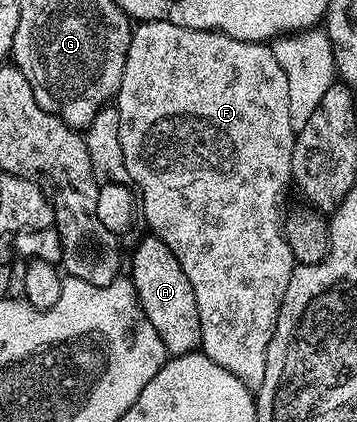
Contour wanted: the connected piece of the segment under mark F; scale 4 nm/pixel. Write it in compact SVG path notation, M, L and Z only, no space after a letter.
M139 22L131 31L125 72L121 76L119 93L113 99L113 106L120 114L121 147L128 179L141 195L141 218L143 214L151 229L148 231L154 237L169 244L169 252L177 256L181 272L185 272L185 276L189 276L189 284L193 284L193 296L197 296L197 316L201 316L202 353L207 354L213 364L221 364L221 368L233 372L233 376L237 376L251 391L257 392L265 380L267 349L285 300L285 288L289 288L289 276L293 276L297 265L284 234L283 212L283 205L287 202L287 185L290 187L293 182L291 157L297 131L289 116L289 80L285 80L285 72L281 72L281 64L277 64L274 49L262 42L230 38L219 30L194 30L168 22Z

